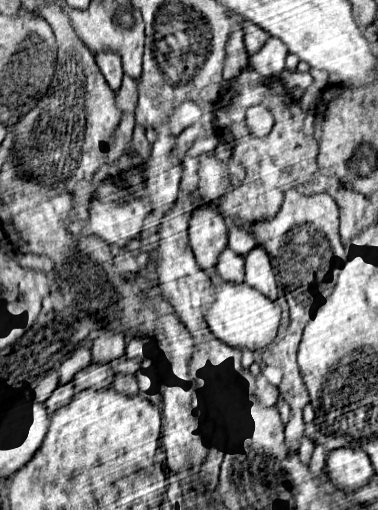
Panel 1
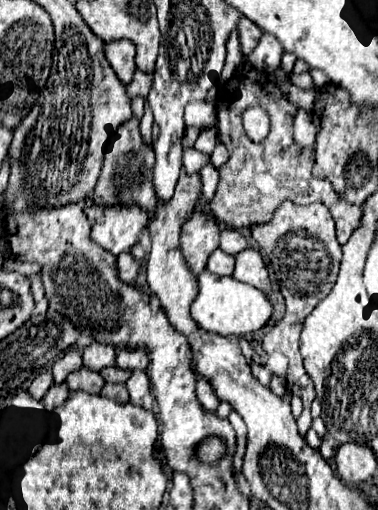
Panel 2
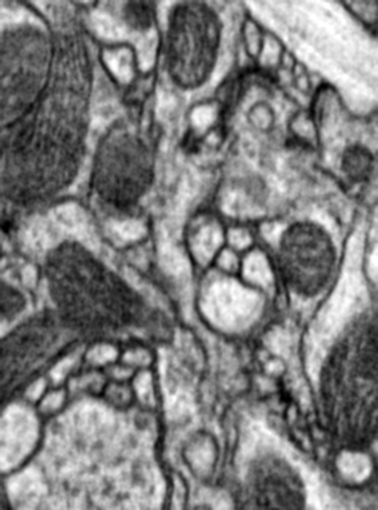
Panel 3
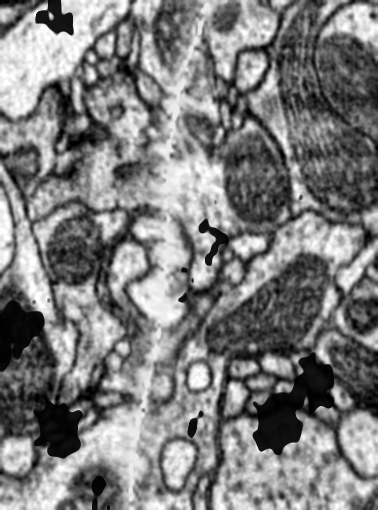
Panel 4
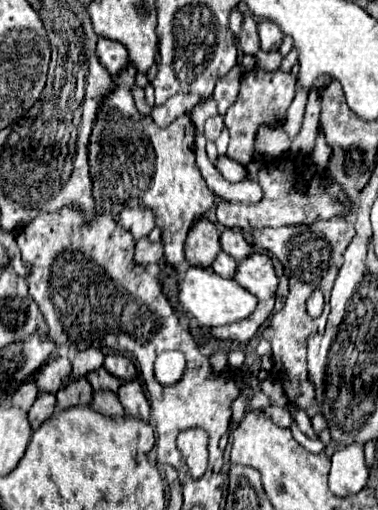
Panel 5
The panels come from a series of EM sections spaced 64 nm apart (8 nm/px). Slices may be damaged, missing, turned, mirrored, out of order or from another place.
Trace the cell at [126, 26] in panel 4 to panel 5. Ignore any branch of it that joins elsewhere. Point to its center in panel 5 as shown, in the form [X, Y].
[248, 41]

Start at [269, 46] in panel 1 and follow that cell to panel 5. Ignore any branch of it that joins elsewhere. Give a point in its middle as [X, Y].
[271, 34]

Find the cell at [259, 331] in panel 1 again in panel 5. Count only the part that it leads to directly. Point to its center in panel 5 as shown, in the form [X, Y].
[215, 301]

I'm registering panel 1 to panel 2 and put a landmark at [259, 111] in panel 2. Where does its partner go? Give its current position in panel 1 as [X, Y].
[264, 108]

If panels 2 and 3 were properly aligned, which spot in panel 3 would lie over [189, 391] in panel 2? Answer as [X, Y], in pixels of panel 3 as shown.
[190, 392]

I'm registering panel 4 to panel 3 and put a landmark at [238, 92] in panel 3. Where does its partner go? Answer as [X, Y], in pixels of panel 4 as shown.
[139, 90]

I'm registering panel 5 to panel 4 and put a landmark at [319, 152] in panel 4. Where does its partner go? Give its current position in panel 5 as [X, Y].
[57, 143]

